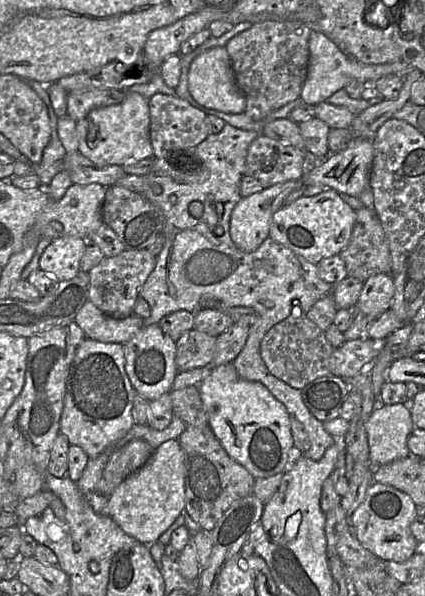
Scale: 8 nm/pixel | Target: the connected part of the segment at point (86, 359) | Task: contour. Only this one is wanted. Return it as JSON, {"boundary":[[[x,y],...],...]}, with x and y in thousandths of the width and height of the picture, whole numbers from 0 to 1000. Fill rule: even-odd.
{"boundary":[[[202,565],[184,579],[162,617],[141,725],[158,733],[165,747],[188,748],[209,768],[226,767],[261,743],[289,733],[318,711],[313,698],[318,658],[296,624],[292,577],[240,574]]]}

